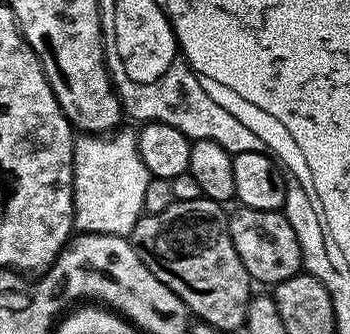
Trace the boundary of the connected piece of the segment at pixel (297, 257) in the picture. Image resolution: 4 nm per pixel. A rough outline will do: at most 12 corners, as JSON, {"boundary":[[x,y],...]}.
{"boundary":[[241,206],[231,244],[254,283],[302,273],[299,236],[281,210]]}

